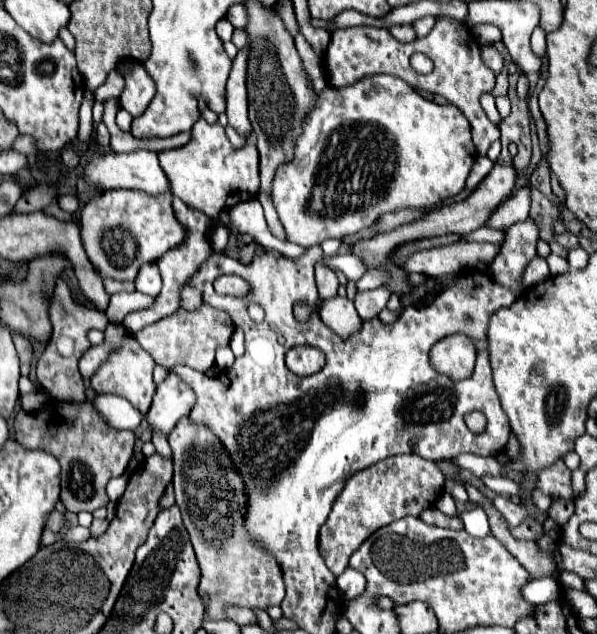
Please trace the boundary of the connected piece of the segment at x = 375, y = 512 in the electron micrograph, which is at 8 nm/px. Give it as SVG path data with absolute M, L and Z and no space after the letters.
M393 455L351 475L335 499L325 525L321 527L319 551L329 571L333 575L341 575L347 569L349 557L371 533L401 517L419 515L435 503L441 491L443 479L439 467L419 455Z

